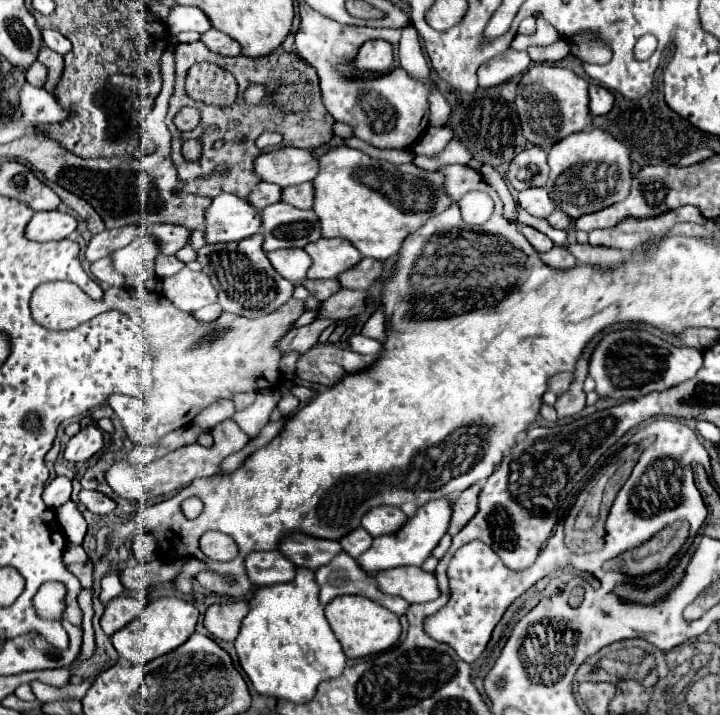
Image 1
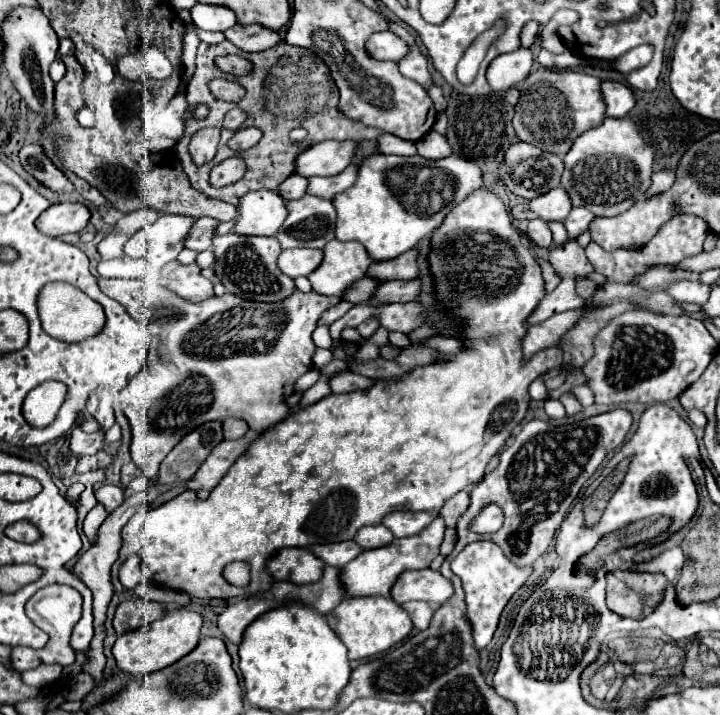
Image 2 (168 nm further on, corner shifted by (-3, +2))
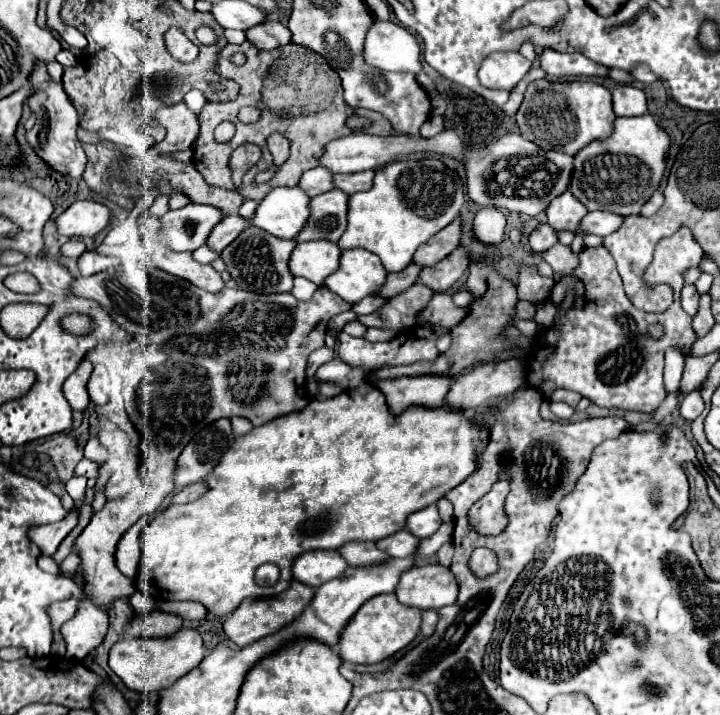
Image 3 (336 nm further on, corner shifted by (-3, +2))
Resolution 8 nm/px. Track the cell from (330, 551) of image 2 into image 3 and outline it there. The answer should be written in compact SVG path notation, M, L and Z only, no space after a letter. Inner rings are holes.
M346 543L346 547L338 549L344 559L348 559L348 565L360 567L360 565L372 565L388 559L388 555L380 549L376 549L374 543Z

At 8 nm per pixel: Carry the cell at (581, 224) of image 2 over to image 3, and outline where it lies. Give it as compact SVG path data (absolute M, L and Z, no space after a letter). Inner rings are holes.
M590 211L588 215L584 215L584 219L580 221L580 227L574 231L574 241L572 241L572 249L576 253L580 253L584 249L584 235L600 235L606 237L612 231L616 231L622 225L622 217L620 215L612 215L608 211Z

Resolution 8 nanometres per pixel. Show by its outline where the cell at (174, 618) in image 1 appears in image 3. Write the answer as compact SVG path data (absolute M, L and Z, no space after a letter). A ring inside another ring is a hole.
M180 629L176 631L176 635L170 635L166 639L146 639L146 637L120 639L110 649L108 665L126 683L128 689L140 693L156 693L164 687L170 687L182 675L192 671L204 657L206 649L200 633L196 629Z

